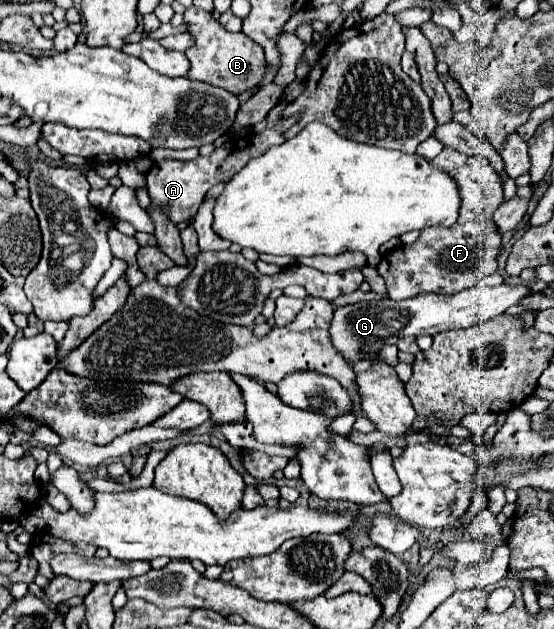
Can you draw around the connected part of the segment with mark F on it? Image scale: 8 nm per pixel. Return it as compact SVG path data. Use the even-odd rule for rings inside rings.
M444 148L430 164L438 170L448 170L460 190L460 218L454 226L430 226L420 232L418 240L410 246L402 246L398 256L390 256L388 268L382 276L390 280L390 290L400 290L396 300L418 294L456 294L480 282L476 268L484 266L484 276L496 272L496 258L502 248L502 234L498 232L492 214L502 204L502 176L490 166L486 158L466 156L452 148Z

